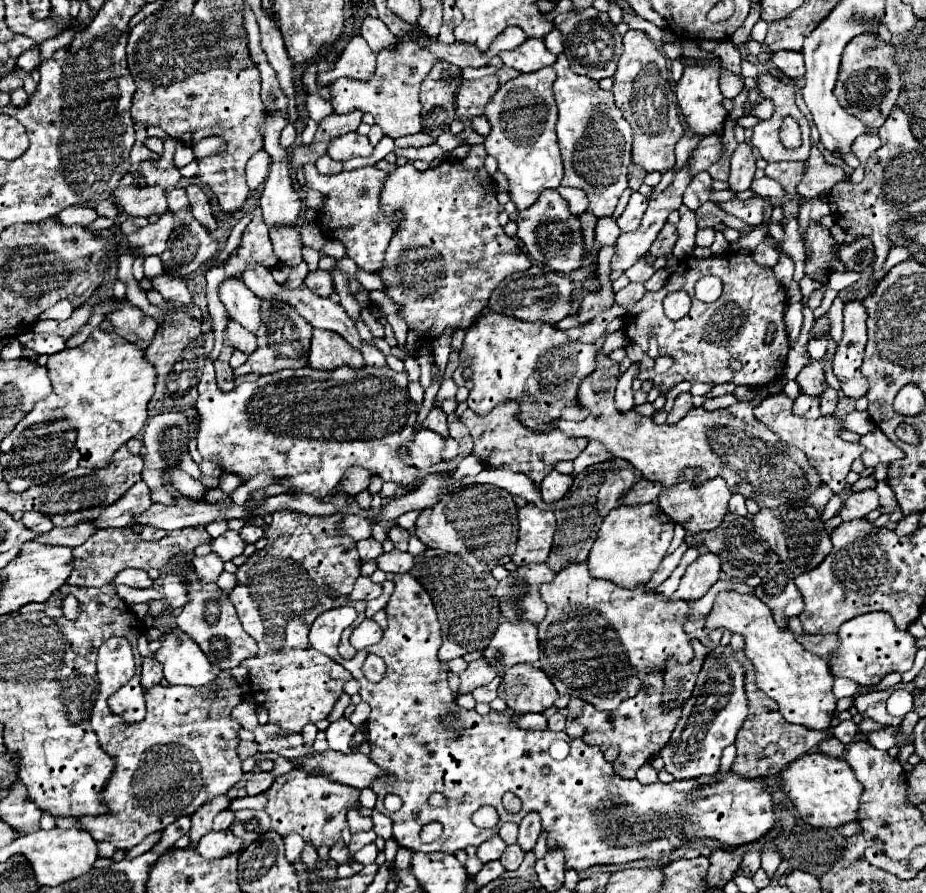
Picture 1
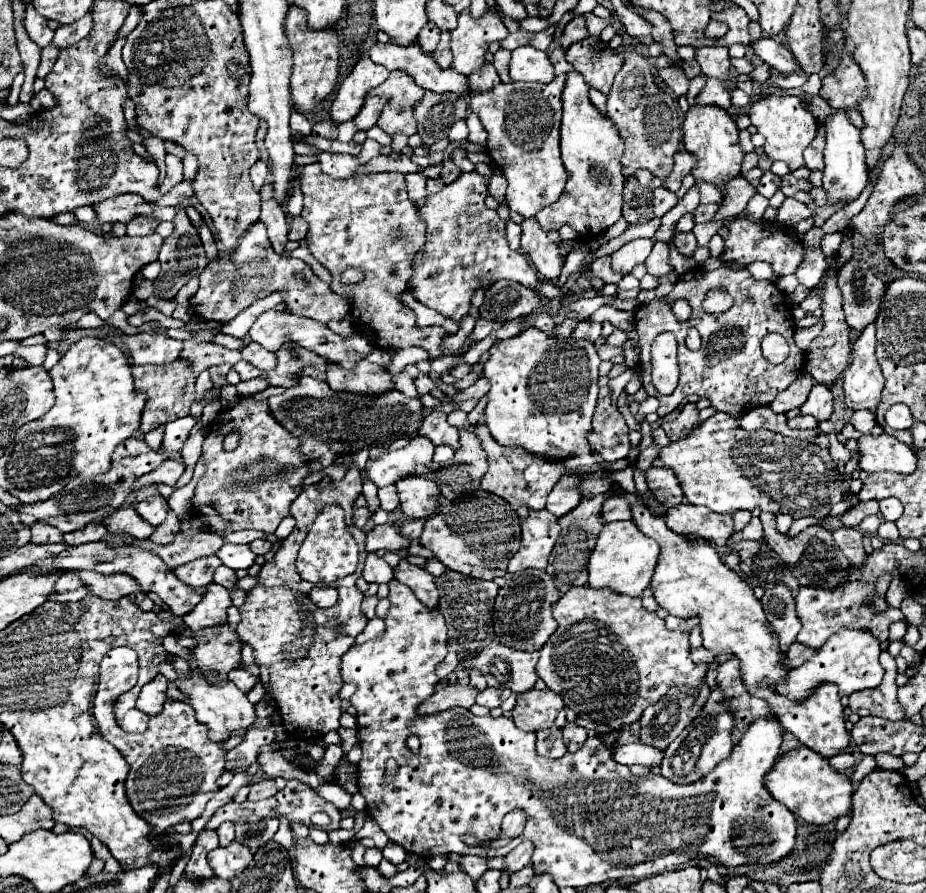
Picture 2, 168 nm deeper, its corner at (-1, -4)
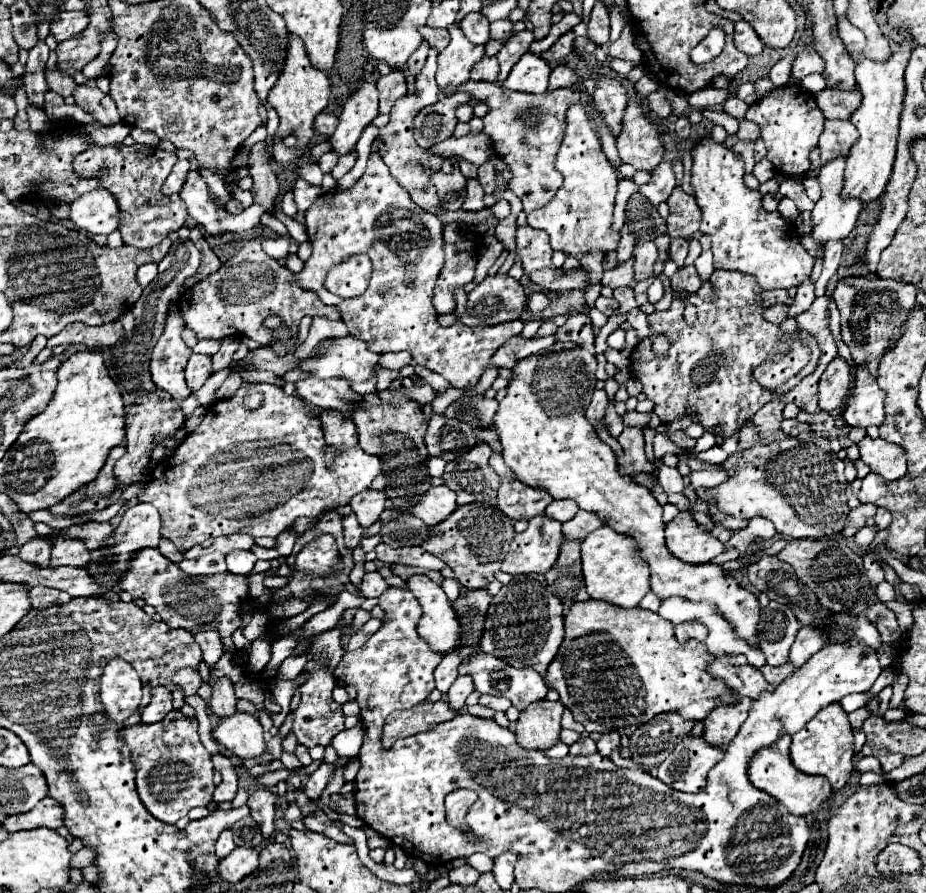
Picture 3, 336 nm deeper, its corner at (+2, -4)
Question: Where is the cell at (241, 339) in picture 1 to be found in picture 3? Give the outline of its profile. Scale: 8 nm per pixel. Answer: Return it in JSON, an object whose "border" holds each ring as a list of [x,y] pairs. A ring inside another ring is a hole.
{"border":[[[258,348],[254,352],[248,352],[248,356],[240,364],[254,366],[256,370],[270,370],[276,376],[284,376],[286,372],[298,368],[298,360],[284,360],[276,356],[276,352],[270,348]]]}

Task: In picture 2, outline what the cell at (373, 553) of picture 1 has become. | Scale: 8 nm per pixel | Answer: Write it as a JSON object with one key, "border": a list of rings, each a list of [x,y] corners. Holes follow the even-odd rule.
{"border":[[[369,552],[365,558],[365,568],[363,568],[363,578],[367,582],[391,582],[393,580],[393,568],[377,554]]]}

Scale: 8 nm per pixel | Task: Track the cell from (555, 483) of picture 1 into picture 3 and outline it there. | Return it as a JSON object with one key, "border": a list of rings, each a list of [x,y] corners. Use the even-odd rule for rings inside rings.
{"border":[[[554,500],[546,510],[544,514],[548,518],[554,518],[558,522],[568,522],[570,518],[574,518],[578,512],[578,504],[576,502],[570,502],[570,500]]]}

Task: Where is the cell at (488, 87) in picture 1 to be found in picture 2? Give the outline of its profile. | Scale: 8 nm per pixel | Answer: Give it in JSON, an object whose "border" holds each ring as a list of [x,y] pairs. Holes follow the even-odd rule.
{"border":[[[485,64],[481,70],[475,70],[469,76],[469,92],[471,94],[483,94],[493,90],[493,86],[501,84],[501,78],[497,74],[497,70],[491,64]]]}

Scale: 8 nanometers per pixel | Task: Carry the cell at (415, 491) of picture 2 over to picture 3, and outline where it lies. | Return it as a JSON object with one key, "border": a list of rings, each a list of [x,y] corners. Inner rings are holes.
{"border":[[[432,486],[432,490],[428,490],[422,500],[410,508],[410,512],[428,526],[436,526],[438,522],[444,522],[456,508],[456,494],[448,486]]]}

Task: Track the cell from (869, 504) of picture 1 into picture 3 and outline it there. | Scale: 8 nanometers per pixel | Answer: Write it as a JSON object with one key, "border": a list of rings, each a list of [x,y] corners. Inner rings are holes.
{"border":[[[862,504],[862,506],[854,508],[846,518],[846,526],[842,530],[842,536],[852,538],[862,526],[866,526],[868,518],[876,516],[876,510],[878,510],[878,506],[874,506],[874,504]]]}

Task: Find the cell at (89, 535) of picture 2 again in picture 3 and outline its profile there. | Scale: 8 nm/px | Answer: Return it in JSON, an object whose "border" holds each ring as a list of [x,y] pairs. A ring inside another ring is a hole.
{"border":[[[60,538],[52,548],[50,566],[52,568],[58,568],[58,566],[84,568],[88,564],[88,558],[90,558],[90,552],[86,550],[86,546],[82,546],[82,542],[72,538]]]}

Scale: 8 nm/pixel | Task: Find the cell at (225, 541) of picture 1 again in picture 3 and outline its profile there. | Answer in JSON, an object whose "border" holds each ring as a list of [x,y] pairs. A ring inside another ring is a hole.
{"border":[[[234,550],[226,556],[226,564],[228,564],[228,572],[246,576],[252,572],[252,568],[256,564],[256,556],[246,550]]]}

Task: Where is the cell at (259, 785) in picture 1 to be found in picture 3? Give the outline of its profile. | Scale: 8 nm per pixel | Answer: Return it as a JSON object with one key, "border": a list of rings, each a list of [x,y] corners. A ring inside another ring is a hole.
{"border":[[[258,788],[248,798],[250,816],[258,822],[264,840],[270,840],[274,836],[274,794],[266,788]]]}

